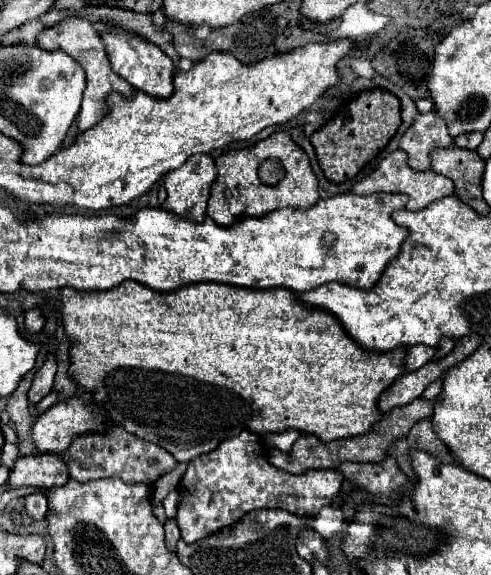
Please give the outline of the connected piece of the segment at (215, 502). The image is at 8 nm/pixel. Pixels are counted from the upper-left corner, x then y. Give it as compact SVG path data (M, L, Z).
M242 432L240 436L226 438L224 442L220 442L220 446L216 450L208 452L206 456L200 456L198 460L192 460L188 464L188 470L178 484L180 502L178 502L178 514L174 520L182 532L182 540L186 544L194 544L226 526L236 524L252 510L286 508L288 512L294 512L294 514L314 516L320 512L320 508L324 508L332 502L332 498L340 490L340 484L342 484L342 474L334 472L334 470L308 470L306 474L296 476L296 474L290 474L290 472L284 472L284 470L272 466L268 462L268 454L266 454L262 438L254 432Z

